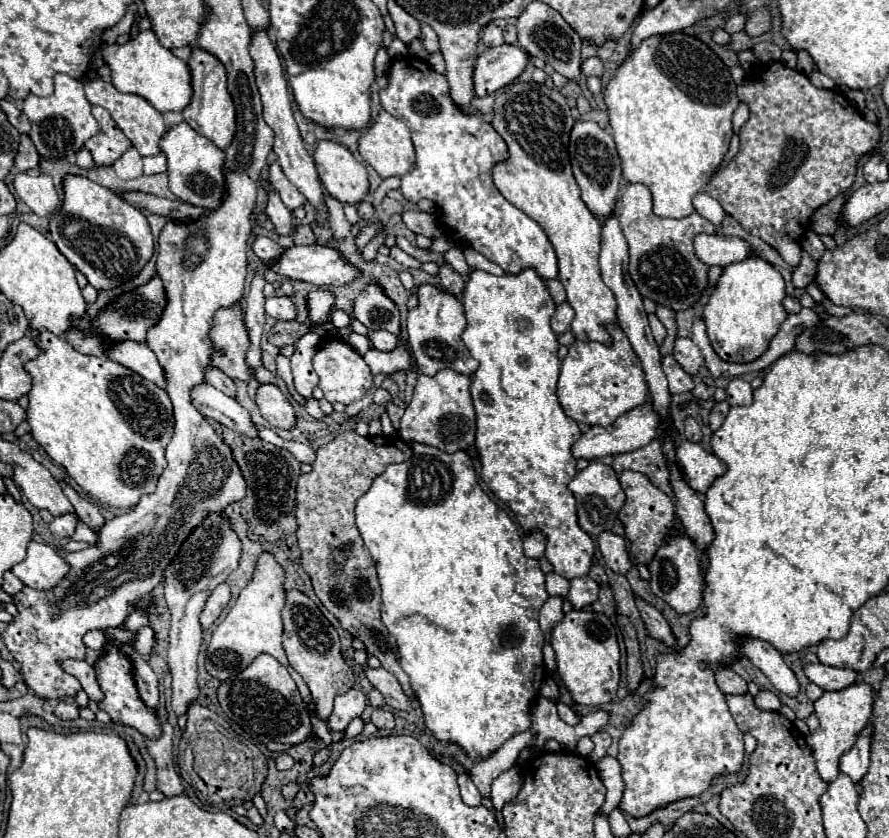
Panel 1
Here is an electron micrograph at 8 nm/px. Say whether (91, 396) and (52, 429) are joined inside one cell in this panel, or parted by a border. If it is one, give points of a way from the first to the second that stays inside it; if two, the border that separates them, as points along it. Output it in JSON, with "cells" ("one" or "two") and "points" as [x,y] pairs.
{"cells":"one","points":[[52,434]]}

